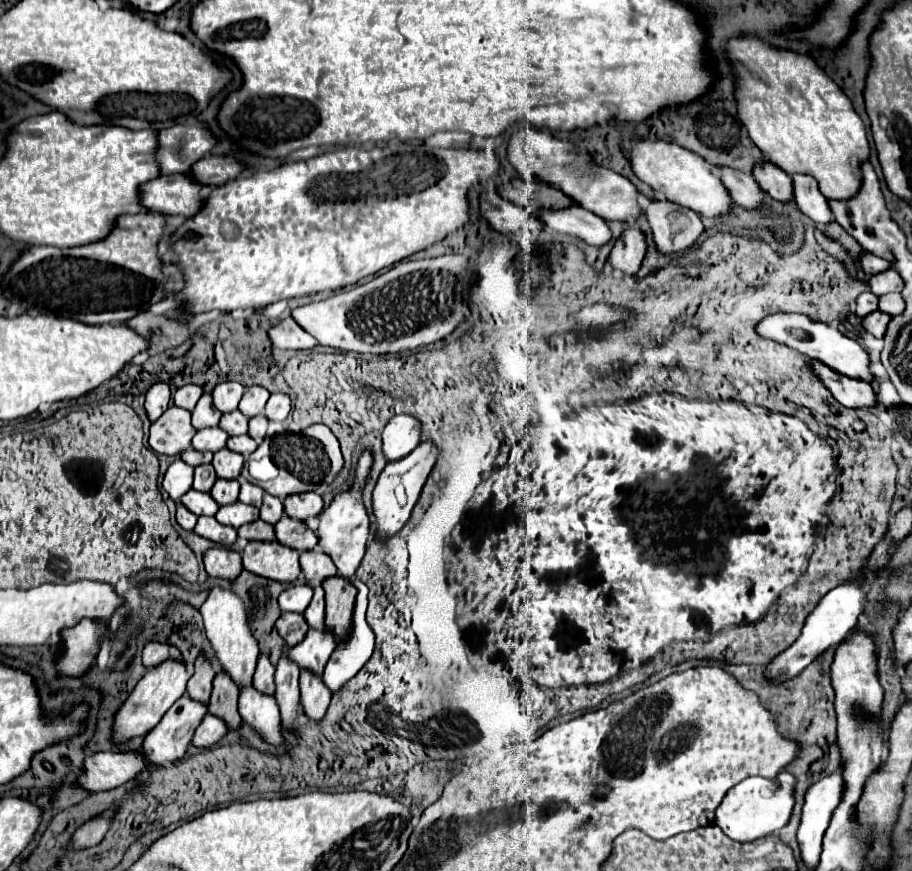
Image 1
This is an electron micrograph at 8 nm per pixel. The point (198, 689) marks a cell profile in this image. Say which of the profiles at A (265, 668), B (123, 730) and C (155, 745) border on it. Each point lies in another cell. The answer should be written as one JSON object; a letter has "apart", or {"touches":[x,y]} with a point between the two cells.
{"A":"apart","B":{"touches":[187,681]},"C":{"touches":[194,700]}}

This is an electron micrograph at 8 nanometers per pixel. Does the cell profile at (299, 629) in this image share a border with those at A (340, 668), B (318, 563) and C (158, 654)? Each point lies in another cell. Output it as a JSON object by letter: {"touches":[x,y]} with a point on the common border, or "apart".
{"A":"apart","B":"apart","C":"apart"}

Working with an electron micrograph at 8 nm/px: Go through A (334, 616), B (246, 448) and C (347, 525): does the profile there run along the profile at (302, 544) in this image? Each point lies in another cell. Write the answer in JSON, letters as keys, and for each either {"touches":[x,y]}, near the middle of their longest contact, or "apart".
{"A":"apart","B":"apart","C":{"touches":[317,538]}}

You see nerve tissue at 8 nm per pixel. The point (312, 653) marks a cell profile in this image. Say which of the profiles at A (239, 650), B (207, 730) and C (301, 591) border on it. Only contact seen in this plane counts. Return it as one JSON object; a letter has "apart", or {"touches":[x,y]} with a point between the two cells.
{"A":"apart","B":"apart","C":"apart"}

